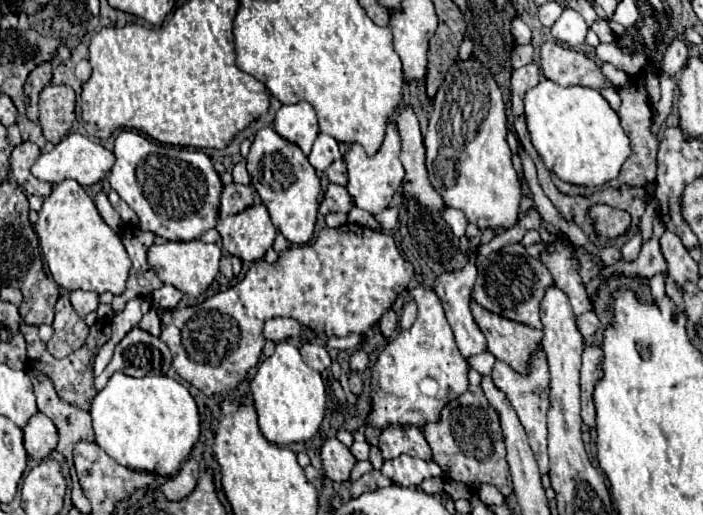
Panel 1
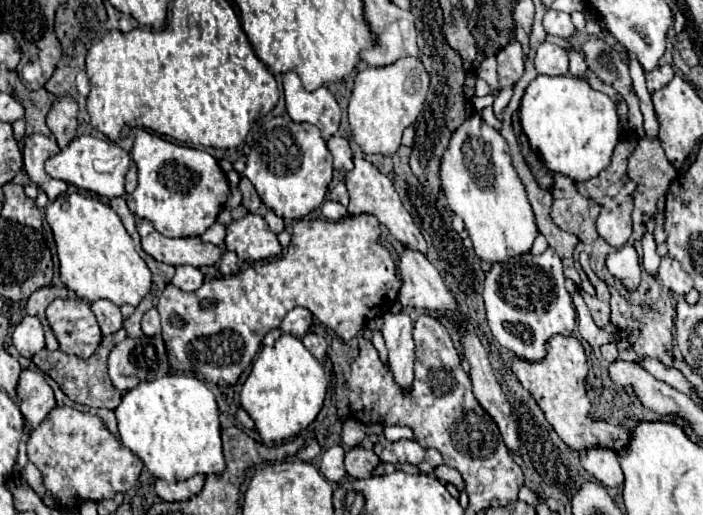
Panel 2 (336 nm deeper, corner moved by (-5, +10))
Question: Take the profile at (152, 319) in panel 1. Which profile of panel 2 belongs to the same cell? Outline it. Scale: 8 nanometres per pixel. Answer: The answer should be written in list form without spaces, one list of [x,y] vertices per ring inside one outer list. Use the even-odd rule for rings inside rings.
[[[152,308],[152,310],[148,310],[144,314],[144,318],[142,318],[142,332],[146,336],[160,334],[160,316],[158,316],[158,310],[156,308]]]

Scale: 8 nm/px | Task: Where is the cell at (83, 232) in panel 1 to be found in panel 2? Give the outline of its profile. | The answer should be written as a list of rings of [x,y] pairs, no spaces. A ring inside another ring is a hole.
[[[66,192],[46,206],[46,220],[56,240],[60,280],[76,292],[76,296],[88,300],[90,304],[96,300],[110,300],[116,306],[138,306],[150,292],[150,268],[134,250],[132,238],[108,204],[80,192]]]

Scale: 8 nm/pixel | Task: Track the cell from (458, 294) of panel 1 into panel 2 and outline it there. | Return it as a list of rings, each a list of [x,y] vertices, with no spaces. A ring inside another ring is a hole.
[[[356,158],[354,160],[354,170],[346,174],[346,188],[348,188],[348,194],[350,194],[350,204],[348,204],[348,214],[350,216],[372,214],[372,216],[378,218],[380,224],[384,224],[390,230],[390,234],[396,240],[404,242],[410,248],[420,250],[422,254],[426,254],[426,240],[422,238],[420,230],[412,222],[406,208],[402,206],[400,196],[398,196],[396,188],[392,186],[392,180],[386,174],[382,174],[372,162],[368,162],[366,158]]]

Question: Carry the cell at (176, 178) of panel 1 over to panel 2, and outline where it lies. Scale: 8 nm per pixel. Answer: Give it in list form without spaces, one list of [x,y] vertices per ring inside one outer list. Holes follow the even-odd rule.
[[[138,130],[134,148],[132,148],[132,158],[138,166],[138,186],[132,194],[126,196],[126,204],[136,214],[138,218],[146,218],[152,222],[152,226],[170,238],[190,238],[190,236],[202,236],[214,222],[218,212],[224,208],[230,186],[226,174],[220,170],[218,162],[214,156],[210,156],[206,150],[182,146],[168,142],[160,138],[158,134],[152,134],[148,130]]]

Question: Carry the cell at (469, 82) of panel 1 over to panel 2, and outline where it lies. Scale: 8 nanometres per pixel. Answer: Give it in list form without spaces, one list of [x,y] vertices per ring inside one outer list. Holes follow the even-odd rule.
[[[480,114],[470,116],[450,138],[440,168],[442,190],[448,206],[464,220],[474,252],[480,260],[496,264],[530,252],[538,230],[526,190],[510,162],[508,144]]]

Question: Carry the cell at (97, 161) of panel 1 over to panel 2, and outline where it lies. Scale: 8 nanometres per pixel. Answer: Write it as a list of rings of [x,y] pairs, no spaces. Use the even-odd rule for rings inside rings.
[[[94,136],[74,138],[64,150],[60,150],[54,158],[46,162],[46,172],[52,178],[60,178],[68,184],[74,184],[78,190],[94,192],[110,200],[116,196],[126,196],[124,180],[126,180],[128,168],[130,168],[130,154],[126,150]]]

